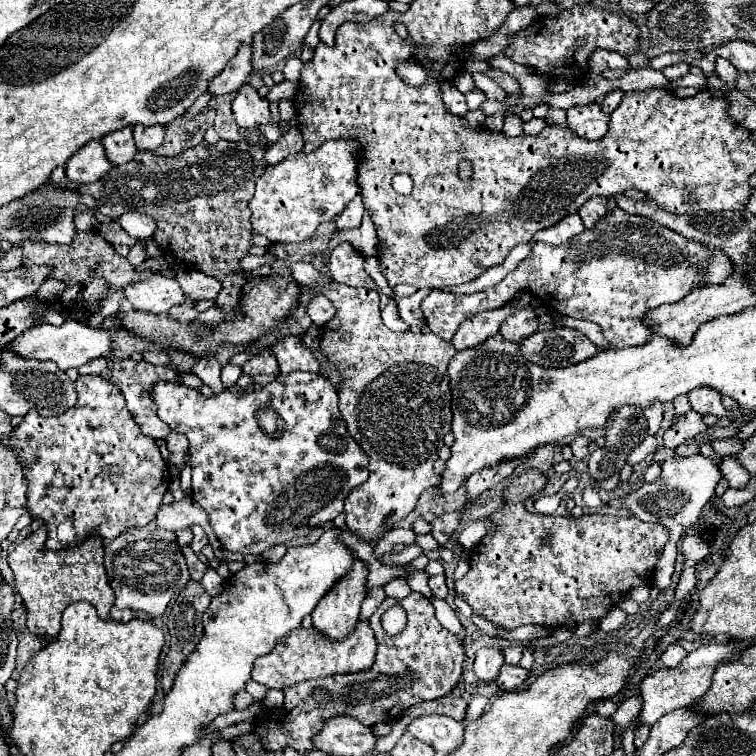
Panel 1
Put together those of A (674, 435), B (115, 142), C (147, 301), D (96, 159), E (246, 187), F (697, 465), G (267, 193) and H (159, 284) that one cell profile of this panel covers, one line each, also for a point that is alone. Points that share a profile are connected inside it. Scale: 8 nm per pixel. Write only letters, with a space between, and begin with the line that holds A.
A
B
C H
D
E
F
G

